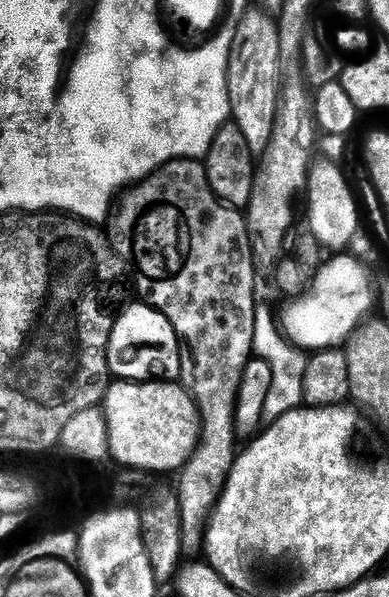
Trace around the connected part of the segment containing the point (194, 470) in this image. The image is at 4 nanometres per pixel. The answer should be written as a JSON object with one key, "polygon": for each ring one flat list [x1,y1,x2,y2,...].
{"polygon":[[178,160,160,166,142,182,136,183,120,195,108,219,107,237,120,258,125,259,135,275,135,290,141,293,140,301,154,306,175,328,178,338,188,347,213,346,214,370,189,370,183,374,187,389,197,400,201,413,201,445,180,471,181,491,181,552,185,556,202,553,205,531,213,507,221,499,225,481,233,470,239,453,237,446,237,389,245,375,245,365,254,357,257,290,253,287,253,249,249,243,249,224,240,209,227,206,215,196,207,180,207,172,193,160]]}

